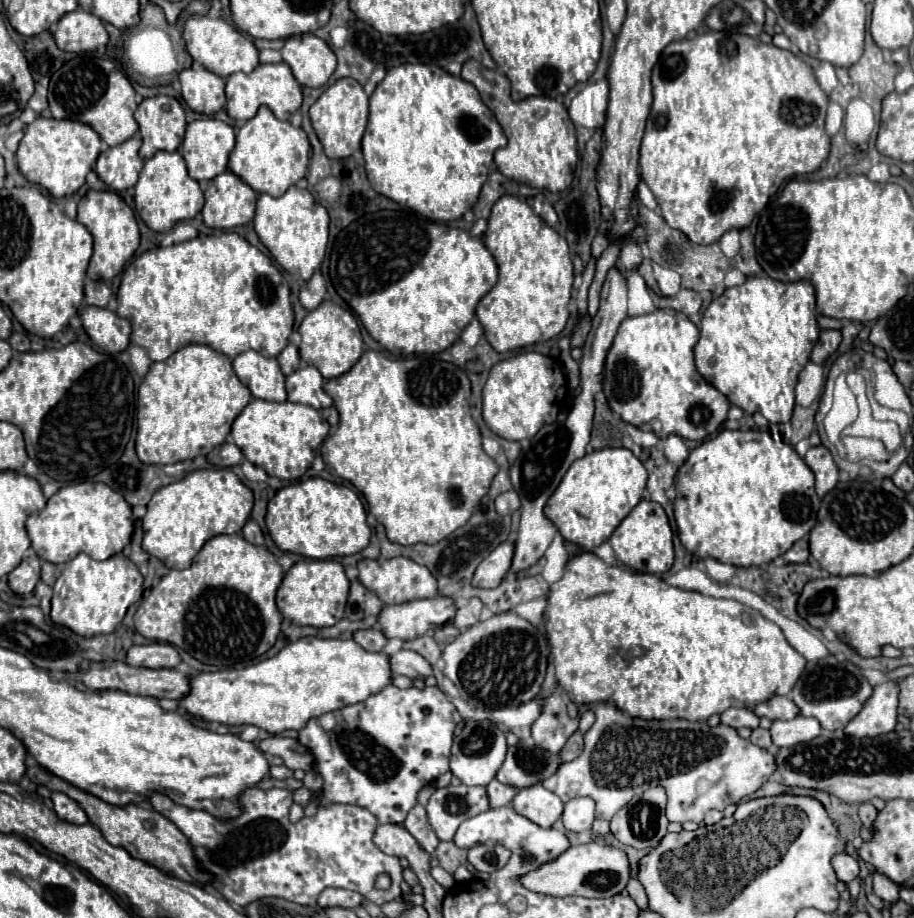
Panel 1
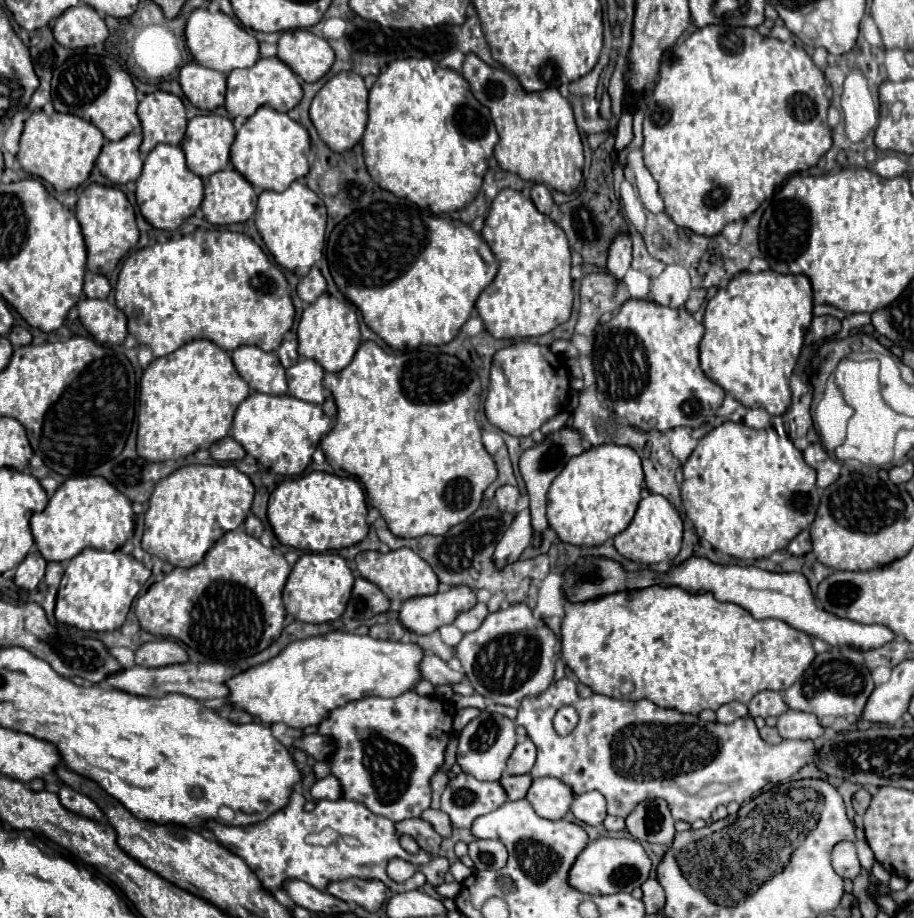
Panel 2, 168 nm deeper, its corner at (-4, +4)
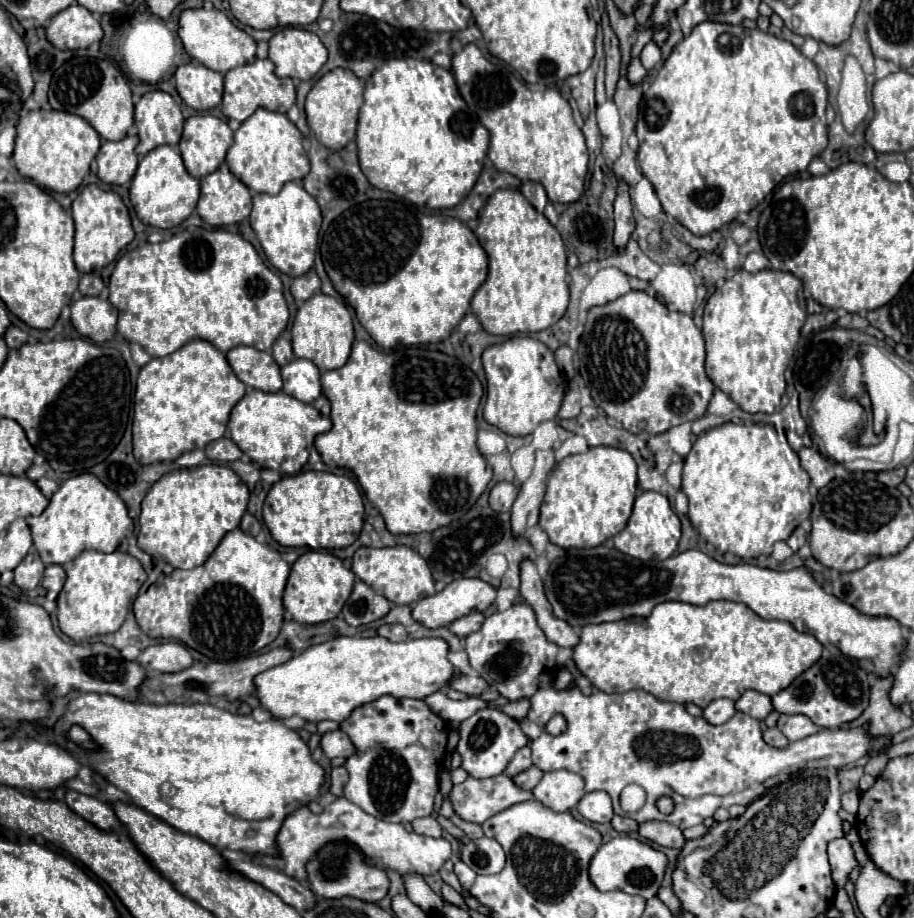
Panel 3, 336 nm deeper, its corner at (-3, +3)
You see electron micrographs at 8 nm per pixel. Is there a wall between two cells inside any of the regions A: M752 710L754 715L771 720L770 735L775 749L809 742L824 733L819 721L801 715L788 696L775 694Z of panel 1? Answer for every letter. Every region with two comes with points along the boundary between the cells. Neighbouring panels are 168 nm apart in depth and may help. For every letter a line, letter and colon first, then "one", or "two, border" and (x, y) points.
A: two, border (800, 714), (792, 718), (771, 721)

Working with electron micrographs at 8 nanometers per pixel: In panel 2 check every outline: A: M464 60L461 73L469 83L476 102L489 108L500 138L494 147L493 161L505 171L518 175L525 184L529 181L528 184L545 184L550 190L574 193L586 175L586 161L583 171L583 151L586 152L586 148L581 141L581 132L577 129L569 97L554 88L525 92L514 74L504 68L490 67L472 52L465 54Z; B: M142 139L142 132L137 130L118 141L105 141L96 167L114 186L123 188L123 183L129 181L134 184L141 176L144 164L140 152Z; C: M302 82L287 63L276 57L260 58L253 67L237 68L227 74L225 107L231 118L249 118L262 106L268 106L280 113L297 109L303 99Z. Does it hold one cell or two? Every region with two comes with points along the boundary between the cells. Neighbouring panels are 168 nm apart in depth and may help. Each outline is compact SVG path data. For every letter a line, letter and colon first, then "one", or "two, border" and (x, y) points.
A: one
B: one
C: one

